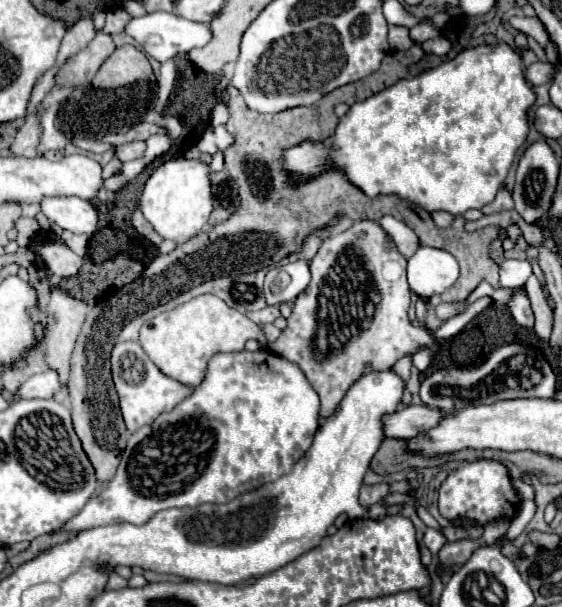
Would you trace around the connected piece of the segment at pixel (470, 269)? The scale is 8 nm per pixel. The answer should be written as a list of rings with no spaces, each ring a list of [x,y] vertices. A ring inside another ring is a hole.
[[[356,81],[338,87],[322,101],[318,101],[318,105],[294,107],[274,115],[262,115],[248,109],[244,105],[242,95],[236,89],[228,89],[230,119],[226,123],[226,129],[234,137],[234,143],[224,151],[224,165],[238,183],[242,201],[240,209],[228,221],[194,235],[188,243],[178,245],[172,253],[158,255],[134,283],[124,285],[110,299],[94,305],[76,341],[76,349],[72,355],[72,371],[68,379],[72,423],[102,487],[110,483],[116,475],[120,457],[130,435],[124,427],[118,407],[118,395],[110,375],[110,351],[122,327],[130,319],[134,319],[138,311],[146,311],[148,305],[150,309],[162,305],[162,301],[166,303],[208,279],[252,273],[272,263],[278,263],[286,255],[298,251],[302,247],[304,237],[310,231],[326,225],[340,211],[354,221],[380,219],[382,215],[392,215],[400,221],[406,221],[412,227],[412,231],[420,239],[420,245],[438,247],[452,253],[460,263],[460,277],[458,291],[446,291],[446,303],[466,303],[480,281],[488,281],[494,289],[500,289],[498,265],[488,255],[488,245],[492,239],[498,237],[498,227],[484,227],[482,231],[468,233],[464,229],[464,219],[458,217],[450,227],[440,229],[434,225],[430,213],[426,213],[420,207],[414,207],[412,203],[396,195],[378,195],[376,199],[364,195],[364,191],[348,183],[344,171],[340,169],[326,169],[312,179],[290,183],[288,171],[284,171],[284,151],[306,139],[324,141],[326,137],[334,135],[338,117],[332,107],[336,107],[338,103],[362,101],[362,93],[372,91],[366,89],[362,81]]]

